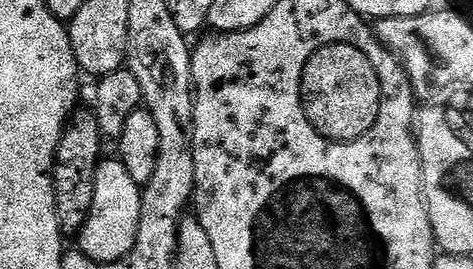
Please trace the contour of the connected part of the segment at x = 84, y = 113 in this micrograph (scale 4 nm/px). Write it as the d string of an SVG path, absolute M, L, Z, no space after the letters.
M78 108L71 113L70 121L66 123L62 131L62 139L54 153L54 207L58 223L63 235L77 235L84 228L84 224L90 215L92 208L92 196L94 195L94 181L98 171L98 163L103 157L102 145L104 139L98 131L98 121L93 109Z

